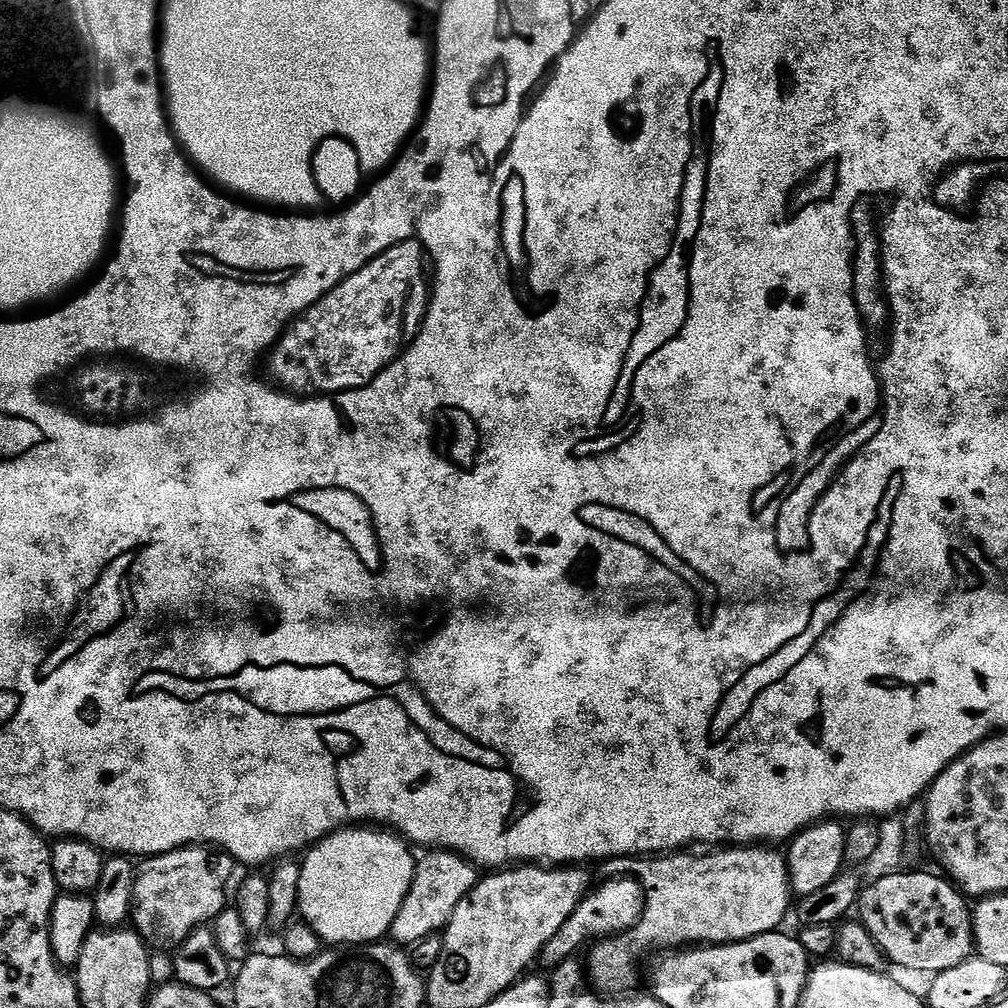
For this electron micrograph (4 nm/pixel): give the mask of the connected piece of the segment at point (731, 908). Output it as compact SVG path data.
M724 846L719 850L708 850L705 856L687 856L689 853L684 850L677 850L671 854L653 854L647 858L613 858L603 865L604 876L608 878L631 878L637 880L644 891L644 909L642 918L628 932L621 932L618 936L601 939L591 945L592 953L586 959L586 976L597 993L600 994L628 994L633 991L632 987L639 978L640 959L648 956L651 952L659 953L661 950L683 950L689 946L711 946L714 944L737 944L743 940L749 940L760 936L764 932L771 932L781 927L784 915L789 915L788 899L793 899L794 893L791 884L788 882L788 861L783 851L772 846Z

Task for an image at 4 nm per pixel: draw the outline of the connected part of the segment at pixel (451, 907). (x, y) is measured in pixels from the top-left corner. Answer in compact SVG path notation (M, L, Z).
M428 850L423 855L417 859L410 890L398 910L398 918L392 923L391 939L400 946L413 946L420 939L447 928L448 919L454 914L458 902L466 898L478 879L477 869L459 852Z

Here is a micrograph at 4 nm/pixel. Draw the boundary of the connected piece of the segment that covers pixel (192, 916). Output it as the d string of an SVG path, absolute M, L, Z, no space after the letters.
M194 844L147 857L141 864L144 865L136 868L136 881L132 886L130 924L153 949L175 949L195 928L215 920L229 903L234 861L223 850Z

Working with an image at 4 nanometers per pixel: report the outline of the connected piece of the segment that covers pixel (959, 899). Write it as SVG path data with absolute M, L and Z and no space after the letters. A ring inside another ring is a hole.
M892 872L889 876L878 877L869 888L867 885L861 891L858 901L860 923L866 926L874 942L878 942L885 957L891 963L893 960L900 968L935 974L966 962L974 954L972 908L969 901L951 879L940 876L931 876L928 872Z

